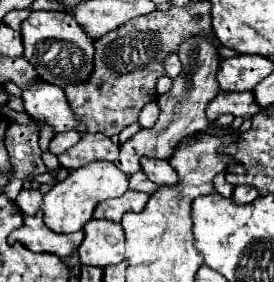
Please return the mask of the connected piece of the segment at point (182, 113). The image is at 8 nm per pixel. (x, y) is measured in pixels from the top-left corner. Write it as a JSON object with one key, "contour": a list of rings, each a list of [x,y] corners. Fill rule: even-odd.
{"contour":[[[186,39],[180,45],[178,57],[182,61],[182,73],[174,79],[172,89],[166,95],[158,97],[160,103],[160,117],[154,127],[150,129],[140,129],[128,143],[120,145],[120,157],[116,161],[116,167],[122,169],[126,175],[134,175],[140,171],[140,157],[156,157],[156,159],[168,159],[184,137],[196,133],[196,131],[206,131],[208,129],[208,119],[206,119],[206,107],[210,105],[210,99],[214,99],[220,93],[218,81],[216,81],[216,71],[218,71],[218,53],[212,47],[210,41],[204,39]]]}

